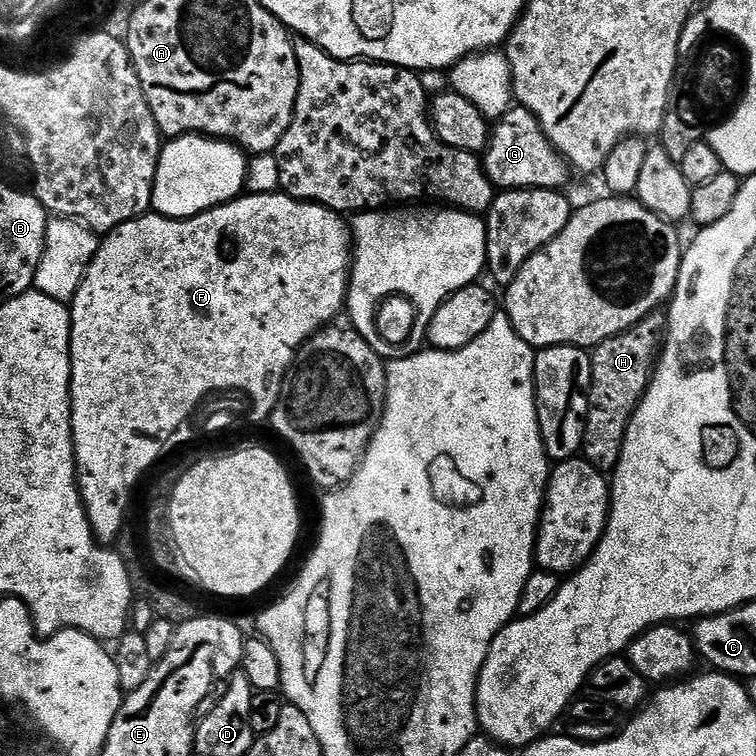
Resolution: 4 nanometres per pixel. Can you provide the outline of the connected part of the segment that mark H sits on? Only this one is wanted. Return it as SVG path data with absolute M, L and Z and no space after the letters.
M657 310L638 321L633 328L612 336L591 349L592 385L588 391L588 417L584 427L583 459L599 472L611 473L622 454L628 423L646 394L656 370L662 345L668 334L668 317Z

